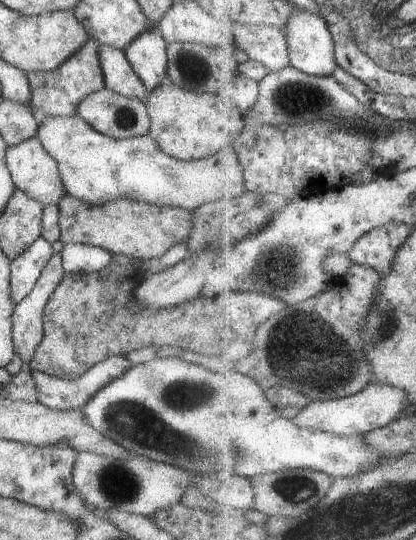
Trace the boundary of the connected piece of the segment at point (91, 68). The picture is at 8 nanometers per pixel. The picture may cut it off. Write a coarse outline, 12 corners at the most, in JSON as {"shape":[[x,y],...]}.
{"shape":[[88,39],[50,71],[24,72],[40,124],[66,117],[104,87]]}

